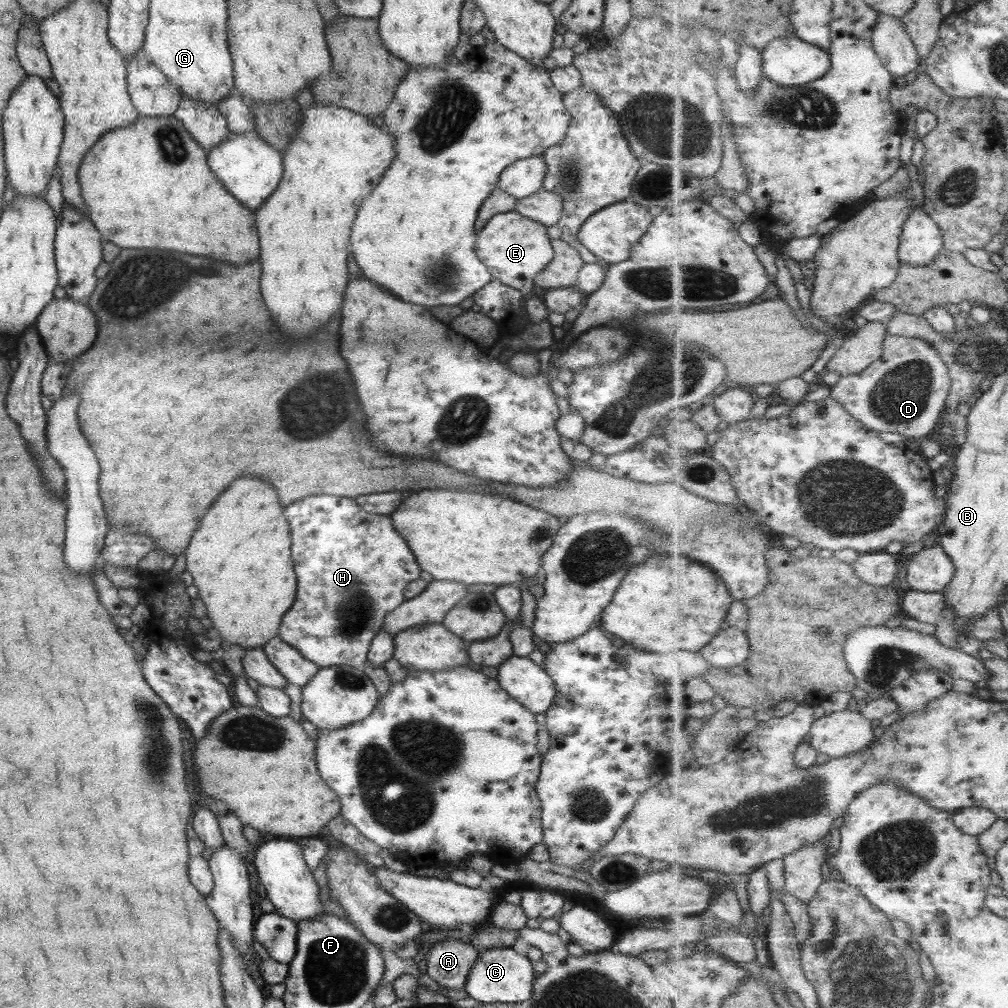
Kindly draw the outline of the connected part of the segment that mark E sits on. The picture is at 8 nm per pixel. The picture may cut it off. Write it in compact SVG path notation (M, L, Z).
M514 210L494 214L477 232L474 243L475 255L489 271L490 278L498 280L509 288L519 290L523 298L535 289L533 279L552 260L553 250L546 227L530 218L517 214Z

